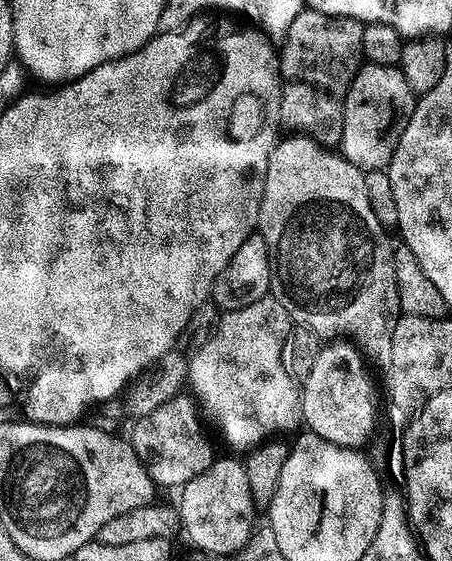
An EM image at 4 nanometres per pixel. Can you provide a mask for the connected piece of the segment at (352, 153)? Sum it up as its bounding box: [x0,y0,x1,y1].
[340,62,415,172]

